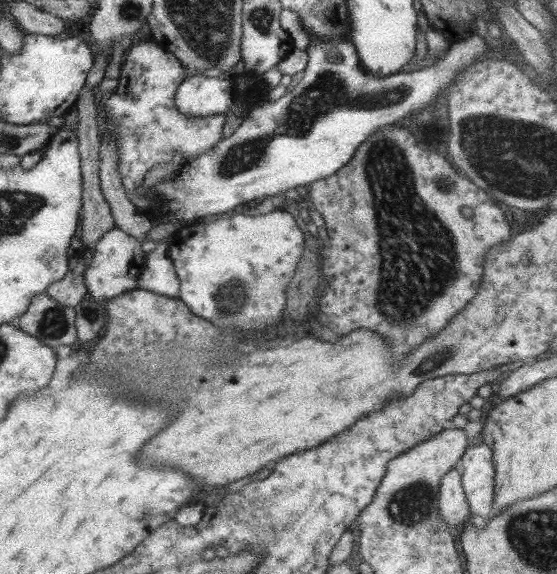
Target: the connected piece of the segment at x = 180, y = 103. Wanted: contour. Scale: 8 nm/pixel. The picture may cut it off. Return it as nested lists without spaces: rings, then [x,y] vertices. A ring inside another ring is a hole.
[[[202,74],[187,76],[175,90],[175,107],[185,117],[221,115],[236,103],[235,83]]]

